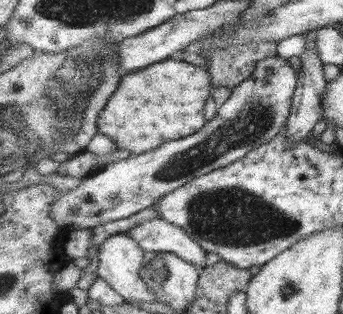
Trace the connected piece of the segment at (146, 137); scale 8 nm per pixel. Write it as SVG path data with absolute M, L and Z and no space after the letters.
M180 57L126 75L118 94L101 114L101 132L114 138L122 150L130 150L134 156L158 150L171 140L198 134L210 121L207 105L216 89L213 81L208 69Z

